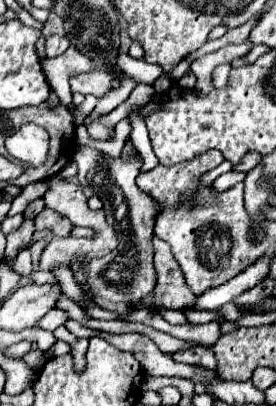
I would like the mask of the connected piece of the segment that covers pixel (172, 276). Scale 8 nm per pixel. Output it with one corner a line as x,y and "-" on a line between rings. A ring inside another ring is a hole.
154,236
154,266
158,274
154,298
150,298
154,304
164,304
166,308
192,308
194,306
194,294
186,286
182,278
182,270
178,262
172,256
172,250
166,242

